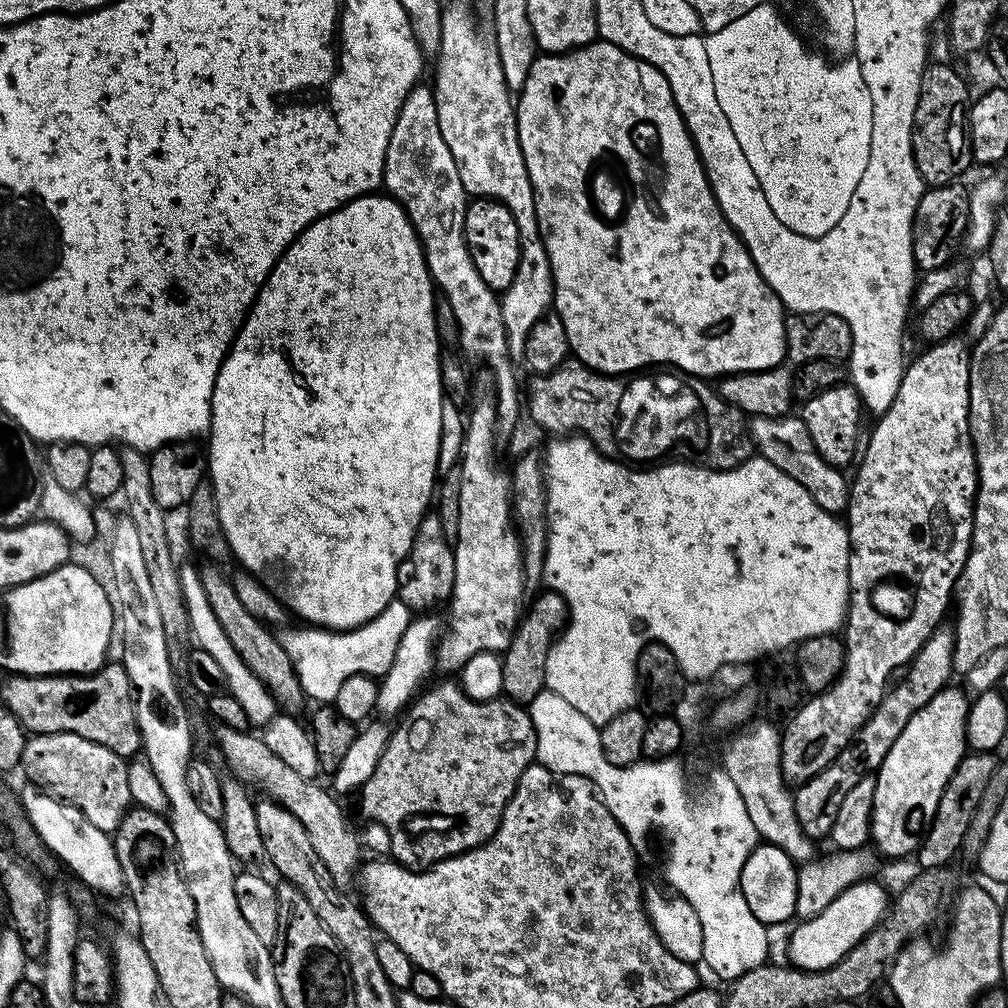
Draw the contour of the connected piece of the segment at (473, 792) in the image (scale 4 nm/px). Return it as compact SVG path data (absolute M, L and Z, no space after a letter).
M456 682L454 684L440 684L437 688L430 689L425 696L420 696L407 709L406 715L408 714L408 717L396 729L395 727L391 729L388 744L382 750L378 762L384 762L386 766L410 766L414 772L418 770L418 776L424 776L424 780L428 780L428 776L432 776L432 780L428 784L424 784L426 786L424 792L428 792L428 794L434 792L434 790L438 790L438 792L444 792L444 798L450 796L454 800L454 792L456 792L456 796L460 798L460 834L464 836L462 838L462 844L466 845L469 850L478 848L480 845L485 844L487 840L492 839L500 824L500 819L503 817L503 812L506 810L507 803L510 802L511 796L515 793L515 788L518 786L523 771L530 767L536 760L536 731L534 730L534 722L530 718L530 714L525 705L516 704L507 698L497 698L488 701L472 700L464 692L464 689L461 688L461 685Z

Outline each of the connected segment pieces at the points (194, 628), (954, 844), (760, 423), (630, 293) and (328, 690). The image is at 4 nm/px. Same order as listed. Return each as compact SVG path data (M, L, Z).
M180 558L177 568L179 570L179 580L182 582L184 601L187 604L189 625L195 641L196 638L198 640L196 641L197 645L204 648L217 659L218 666L222 668L228 682L227 691L229 695L236 697L238 702L241 703L242 708L246 710L249 723L254 726L255 724L260 724L259 726L267 725L277 715L278 709L276 707L278 707L278 702L276 698L270 693L264 681L247 666L243 657L233 642L231 642L231 638L229 638L225 628L221 626L218 618L216 618L211 610L201 584L197 565L193 565L186 558Z
M969 751L956 767L950 782L946 782L946 790L942 790L942 798L938 802L938 810L932 823L923 833L922 843L918 849L921 869L945 867L950 861L948 859L956 851L961 851L965 843L965 834L972 824L975 808L978 806L979 798L982 797L986 782L990 779L990 774L994 774L997 761L995 752Z
M794 414L786 416L756 416L749 421L749 432L755 451L763 459L770 461L778 470L790 474L822 506L822 510L840 514L848 507L849 477L816 453L814 442L810 438L803 419Z
M603 38L571 52L540 54L530 66L530 74L524 87L519 89L514 107L526 170L536 195L538 226L552 267L554 312L566 330L568 347L575 359L605 374L632 374L647 369L644 368L647 364L664 364L660 366L671 366L684 374L712 375L713 378L730 376L734 372L765 372L768 368L779 368L785 363L788 325L784 303L762 278L747 246L722 214L696 143L692 141L684 115L676 104L670 82L655 66L631 56L620 45L609 44Z
M394 599L374 619L357 628L345 630L308 626L298 636L298 646L289 645L288 654L305 697L320 704L333 703L342 684L356 673L382 677L394 662L400 640L412 613L400 599Z

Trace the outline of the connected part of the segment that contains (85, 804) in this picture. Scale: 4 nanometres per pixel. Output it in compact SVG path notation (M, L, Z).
M42 732L32 734L24 741L24 753L20 759L22 772L29 776L33 785L47 790L51 795L64 802L71 802L86 817L87 823L103 832L111 833L119 827L126 809L133 803L130 786L127 784L128 764L125 757L114 754L90 738L82 738L69 732Z

